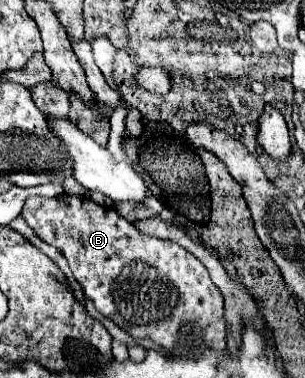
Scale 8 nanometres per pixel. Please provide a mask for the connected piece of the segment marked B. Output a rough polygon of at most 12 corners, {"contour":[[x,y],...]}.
{"contour":[[29,197],[95,309],[173,349],[225,349],[223,297],[181,245],[115,207]]}

